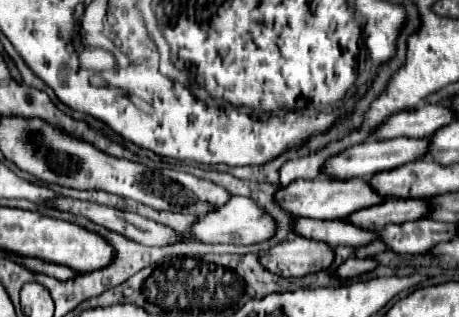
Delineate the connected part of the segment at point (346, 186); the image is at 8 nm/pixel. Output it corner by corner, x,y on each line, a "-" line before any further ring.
331,177
323,179
297,179
289,183
287,187
279,187
275,193
275,201
281,209
287,213
293,213
295,217
311,217
311,219
345,219
357,209
363,209
367,205
377,205
379,201
385,201
385,197
373,193
369,183
365,179
351,179
351,181
337,181

